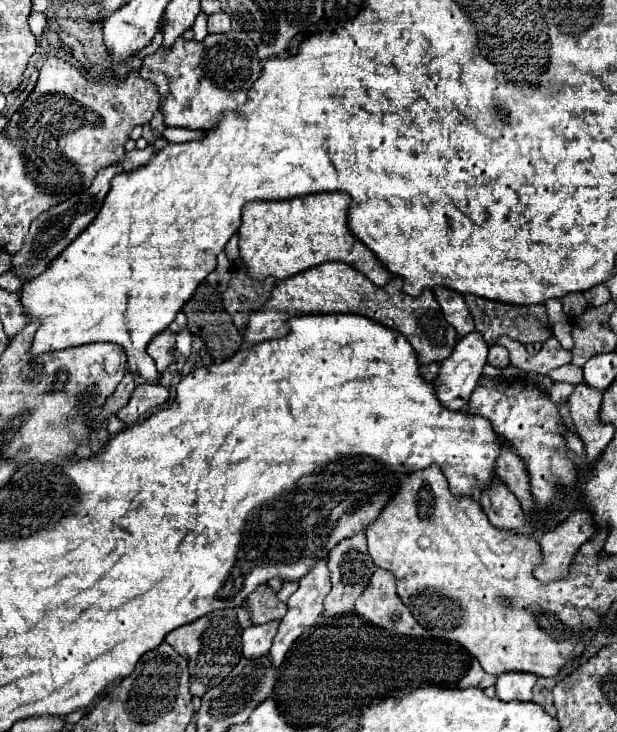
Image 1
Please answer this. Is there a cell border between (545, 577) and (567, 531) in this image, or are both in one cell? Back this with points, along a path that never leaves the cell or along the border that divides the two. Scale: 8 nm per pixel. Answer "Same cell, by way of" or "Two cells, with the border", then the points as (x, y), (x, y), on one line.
Same cell, by way of (554, 563)

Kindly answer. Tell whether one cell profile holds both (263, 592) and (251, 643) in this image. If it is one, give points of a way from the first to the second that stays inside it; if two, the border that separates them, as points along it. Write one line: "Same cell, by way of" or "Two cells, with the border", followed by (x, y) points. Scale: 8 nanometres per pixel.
Two cells, with the border (253, 625), (265, 624), (266, 622), (271, 622), (274, 620), (281, 620)

